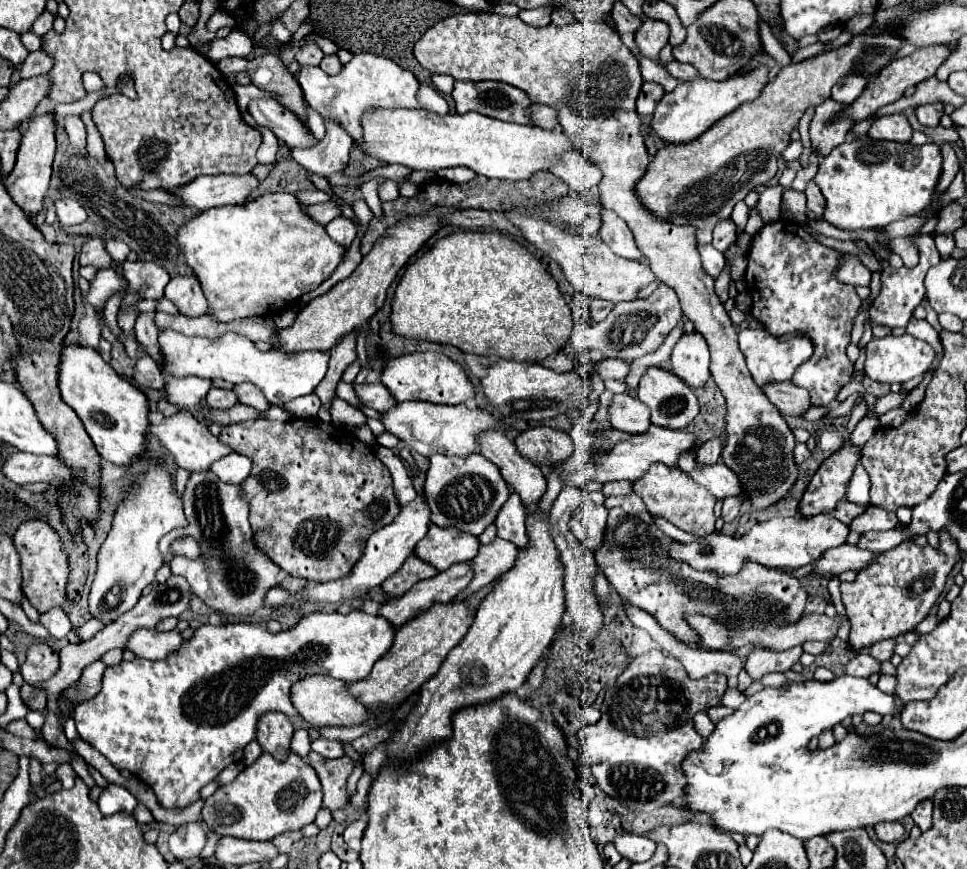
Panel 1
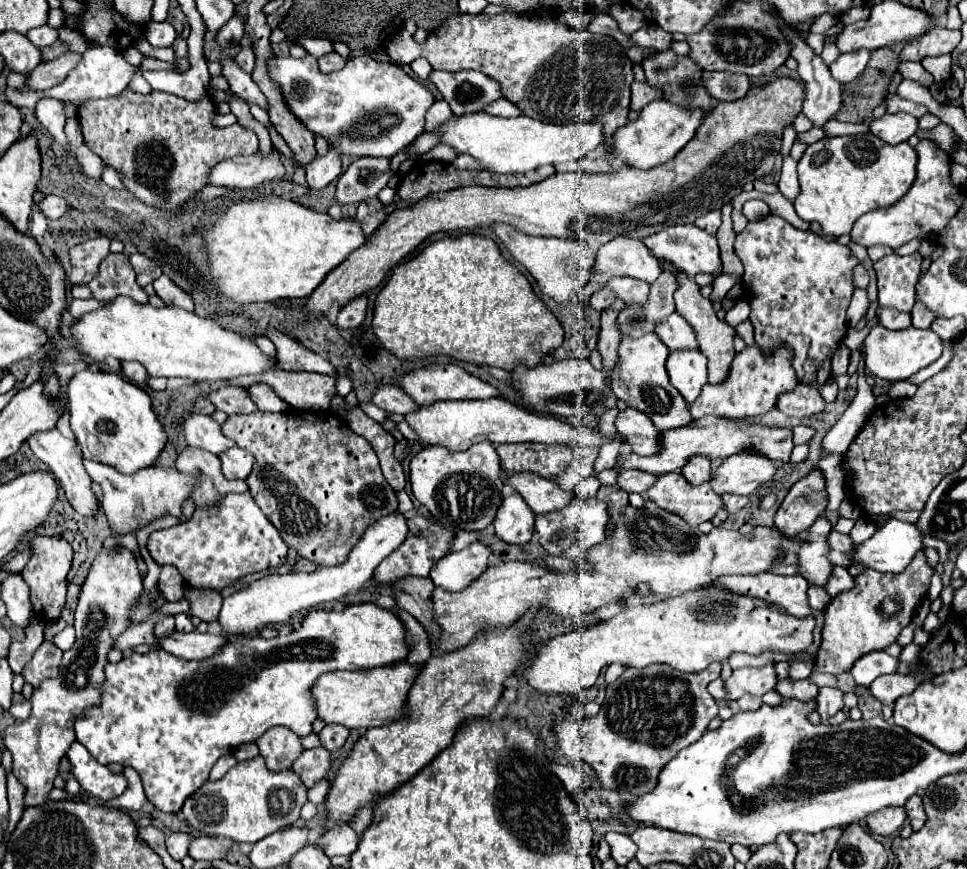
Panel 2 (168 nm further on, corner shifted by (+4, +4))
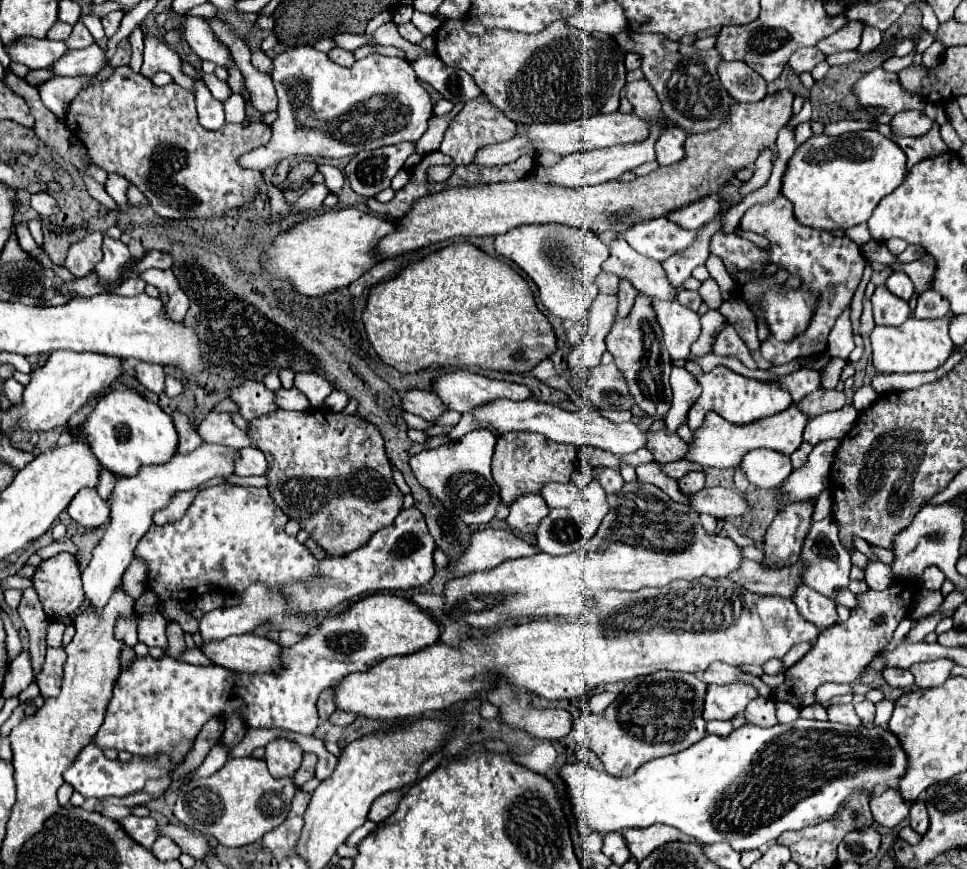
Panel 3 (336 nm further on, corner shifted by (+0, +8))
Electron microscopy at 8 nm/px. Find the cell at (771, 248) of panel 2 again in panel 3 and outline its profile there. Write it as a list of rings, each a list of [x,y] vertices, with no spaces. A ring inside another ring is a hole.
[[[783,196],[767,202],[767,204],[751,206],[741,218],[741,228],[769,238],[771,264],[777,264],[779,268],[789,270],[789,274],[801,276],[803,286],[809,288],[819,298],[817,312],[811,320],[809,328],[805,330],[805,334],[801,334],[799,338],[795,338],[787,344],[775,340],[769,334],[767,340],[761,344],[761,354],[769,362],[779,366],[779,364],[787,364],[787,362],[797,360],[797,358],[807,358],[807,356],[823,352],[827,348],[829,330],[833,328],[839,314],[851,304],[853,292],[855,292],[857,284],[861,282],[863,268],[865,268],[865,258],[863,258],[861,248],[847,236],[839,238],[839,236],[833,236],[831,232],[823,232],[823,230],[815,230],[815,228],[803,228],[791,212],[791,202],[783,200]]]

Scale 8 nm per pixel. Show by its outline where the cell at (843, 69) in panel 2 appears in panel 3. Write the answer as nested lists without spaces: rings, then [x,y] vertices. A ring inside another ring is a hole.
[[[865,26],[865,28],[863,28],[863,36],[861,36],[861,44],[859,44],[857,50],[863,52],[863,54],[867,54],[867,52],[875,50],[881,42],[883,42],[881,30],[877,30],[877,28],[873,28],[873,26]]]

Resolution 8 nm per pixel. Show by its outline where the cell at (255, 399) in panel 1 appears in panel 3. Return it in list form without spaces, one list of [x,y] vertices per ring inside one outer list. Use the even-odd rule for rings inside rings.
[[[281,388],[281,390],[275,394],[275,402],[277,402],[277,406],[283,408],[283,410],[297,410],[297,412],[311,410],[311,404],[309,404],[307,396],[303,396],[297,388],[291,388],[291,390]]]

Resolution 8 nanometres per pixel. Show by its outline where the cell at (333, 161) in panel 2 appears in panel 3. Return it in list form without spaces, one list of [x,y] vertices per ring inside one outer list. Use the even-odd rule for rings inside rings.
[[[313,184],[311,188],[305,190],[303,196],[299,196],[295,202],[293,202],[293,210],[297,214],[311,214],[315,210],[321,208],[321,202],[323,198],[329,194],[329,190],[325,188],[325,184]]]

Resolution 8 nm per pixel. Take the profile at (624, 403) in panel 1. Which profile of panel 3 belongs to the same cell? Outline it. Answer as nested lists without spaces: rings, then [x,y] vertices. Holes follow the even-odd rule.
[[[663,428],[659,432],[647,432],[647,448],[659,464],[683,460],[689,450],[689,446],[679,436],[667,436]]]

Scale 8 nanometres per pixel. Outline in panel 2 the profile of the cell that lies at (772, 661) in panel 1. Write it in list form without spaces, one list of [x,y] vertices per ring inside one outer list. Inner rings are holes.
[[[769,662],[759,668],[737,668],[733,670],[733,676],[725,680],[727,696],[731,700],[739,700],[745,692],[763,696],[765,692],[773,690],[775,684],[777,684],[775,662]]]

